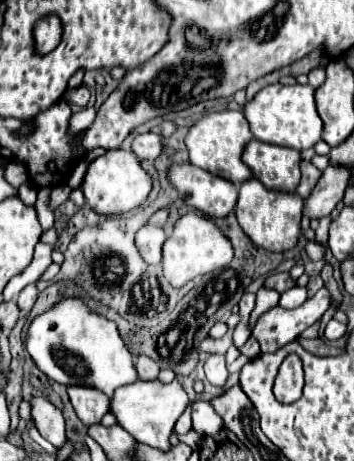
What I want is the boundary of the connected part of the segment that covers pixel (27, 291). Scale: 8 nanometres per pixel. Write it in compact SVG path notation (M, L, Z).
M27 285L21 293L19 293L19 299L17 299L17 305L19 305L19 309L21 309L21 317L25 317L29 311L31 311L31 307L35 305L35 299L37 299L37 287L35 285Z

